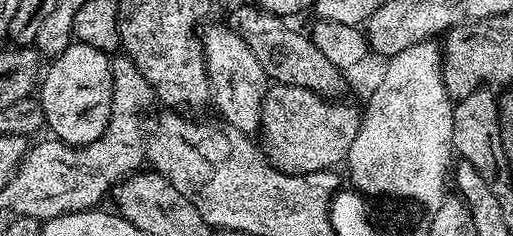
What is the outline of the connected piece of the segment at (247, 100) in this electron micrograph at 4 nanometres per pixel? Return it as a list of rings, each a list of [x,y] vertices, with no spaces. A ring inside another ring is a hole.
[[[228,23],[225,24],[213,24],[203,32],[211,104],[221,111],[220,119],[224,123],[235,126],[235,130],[240,132],[253,134],[261,127],[261,107],[271,81],[263,66],[256,61],[255,54],[251,54],[247,42],[243,42],[243,38]]]

